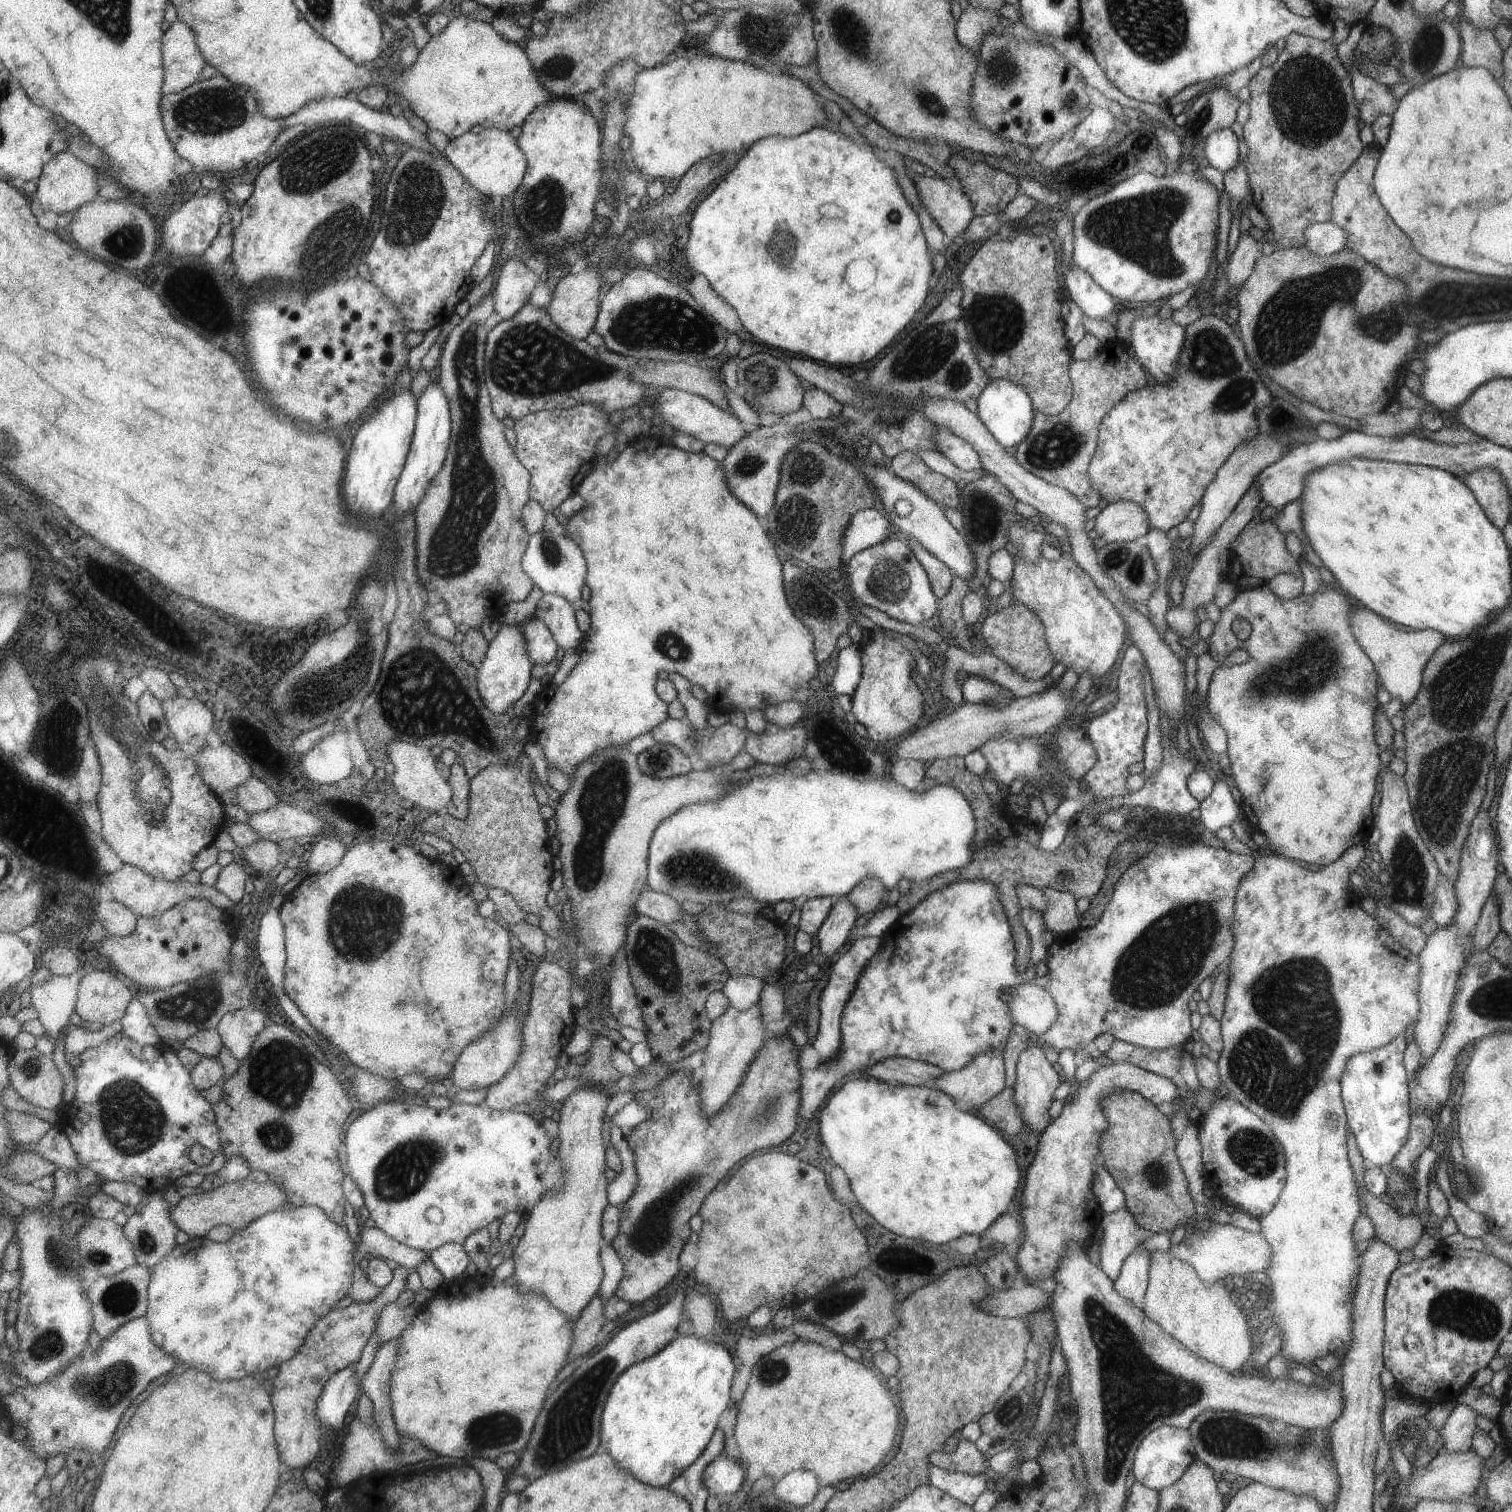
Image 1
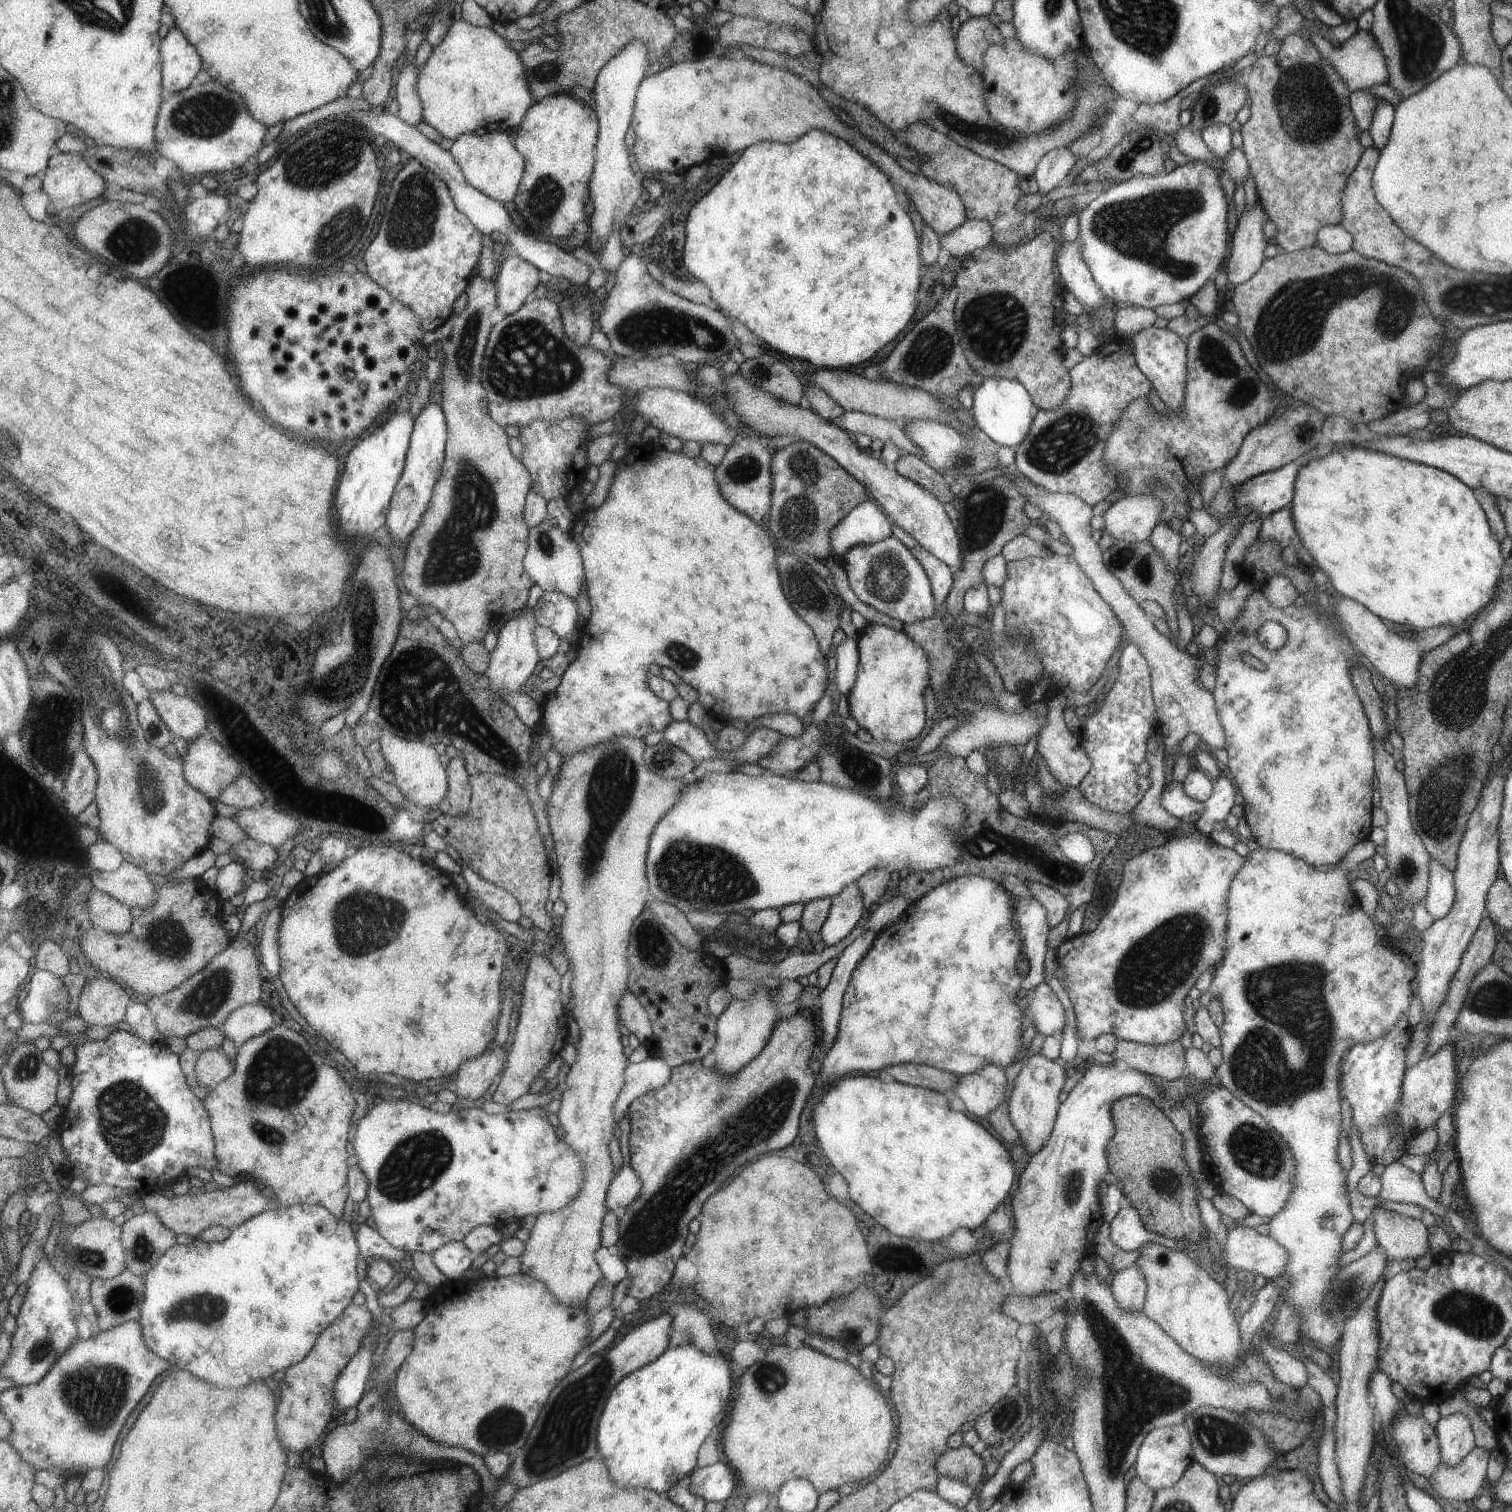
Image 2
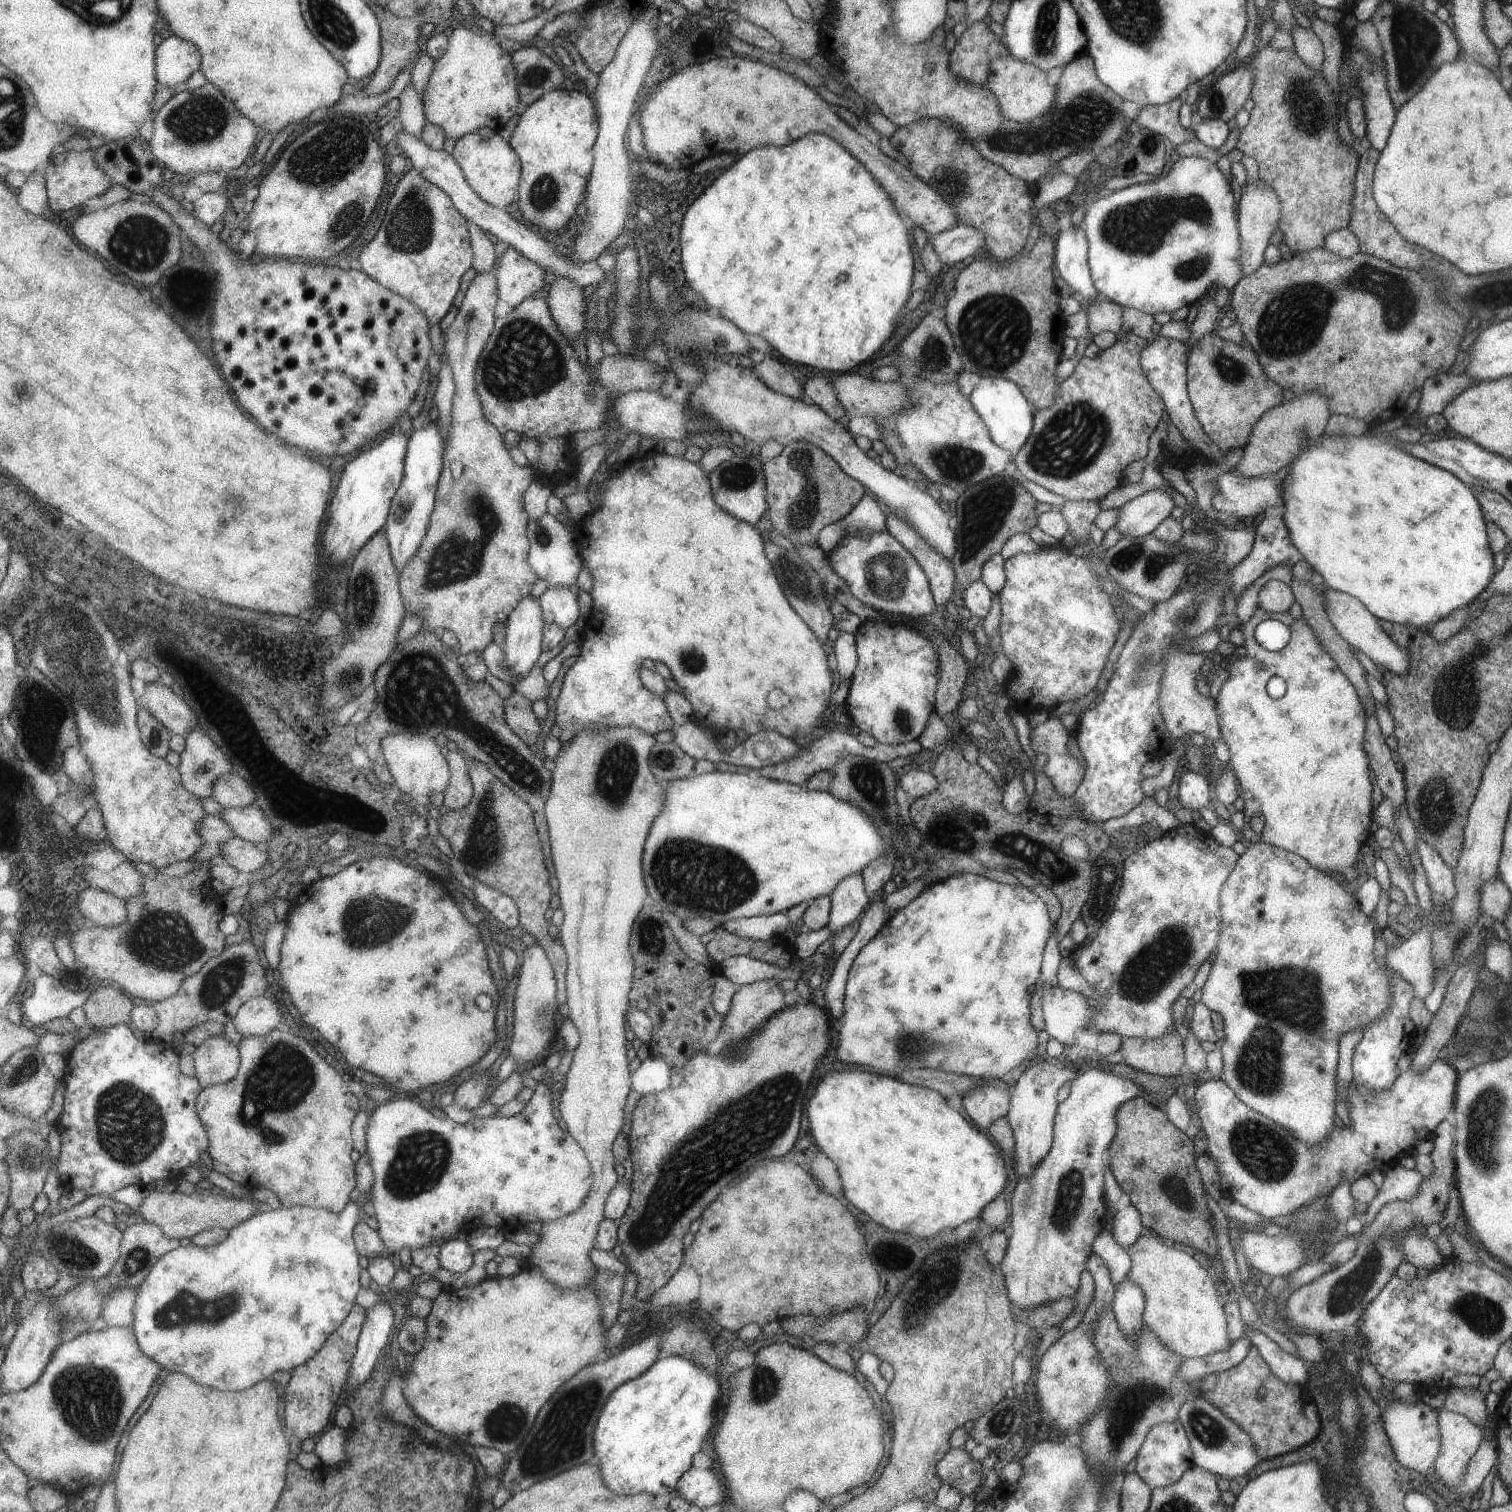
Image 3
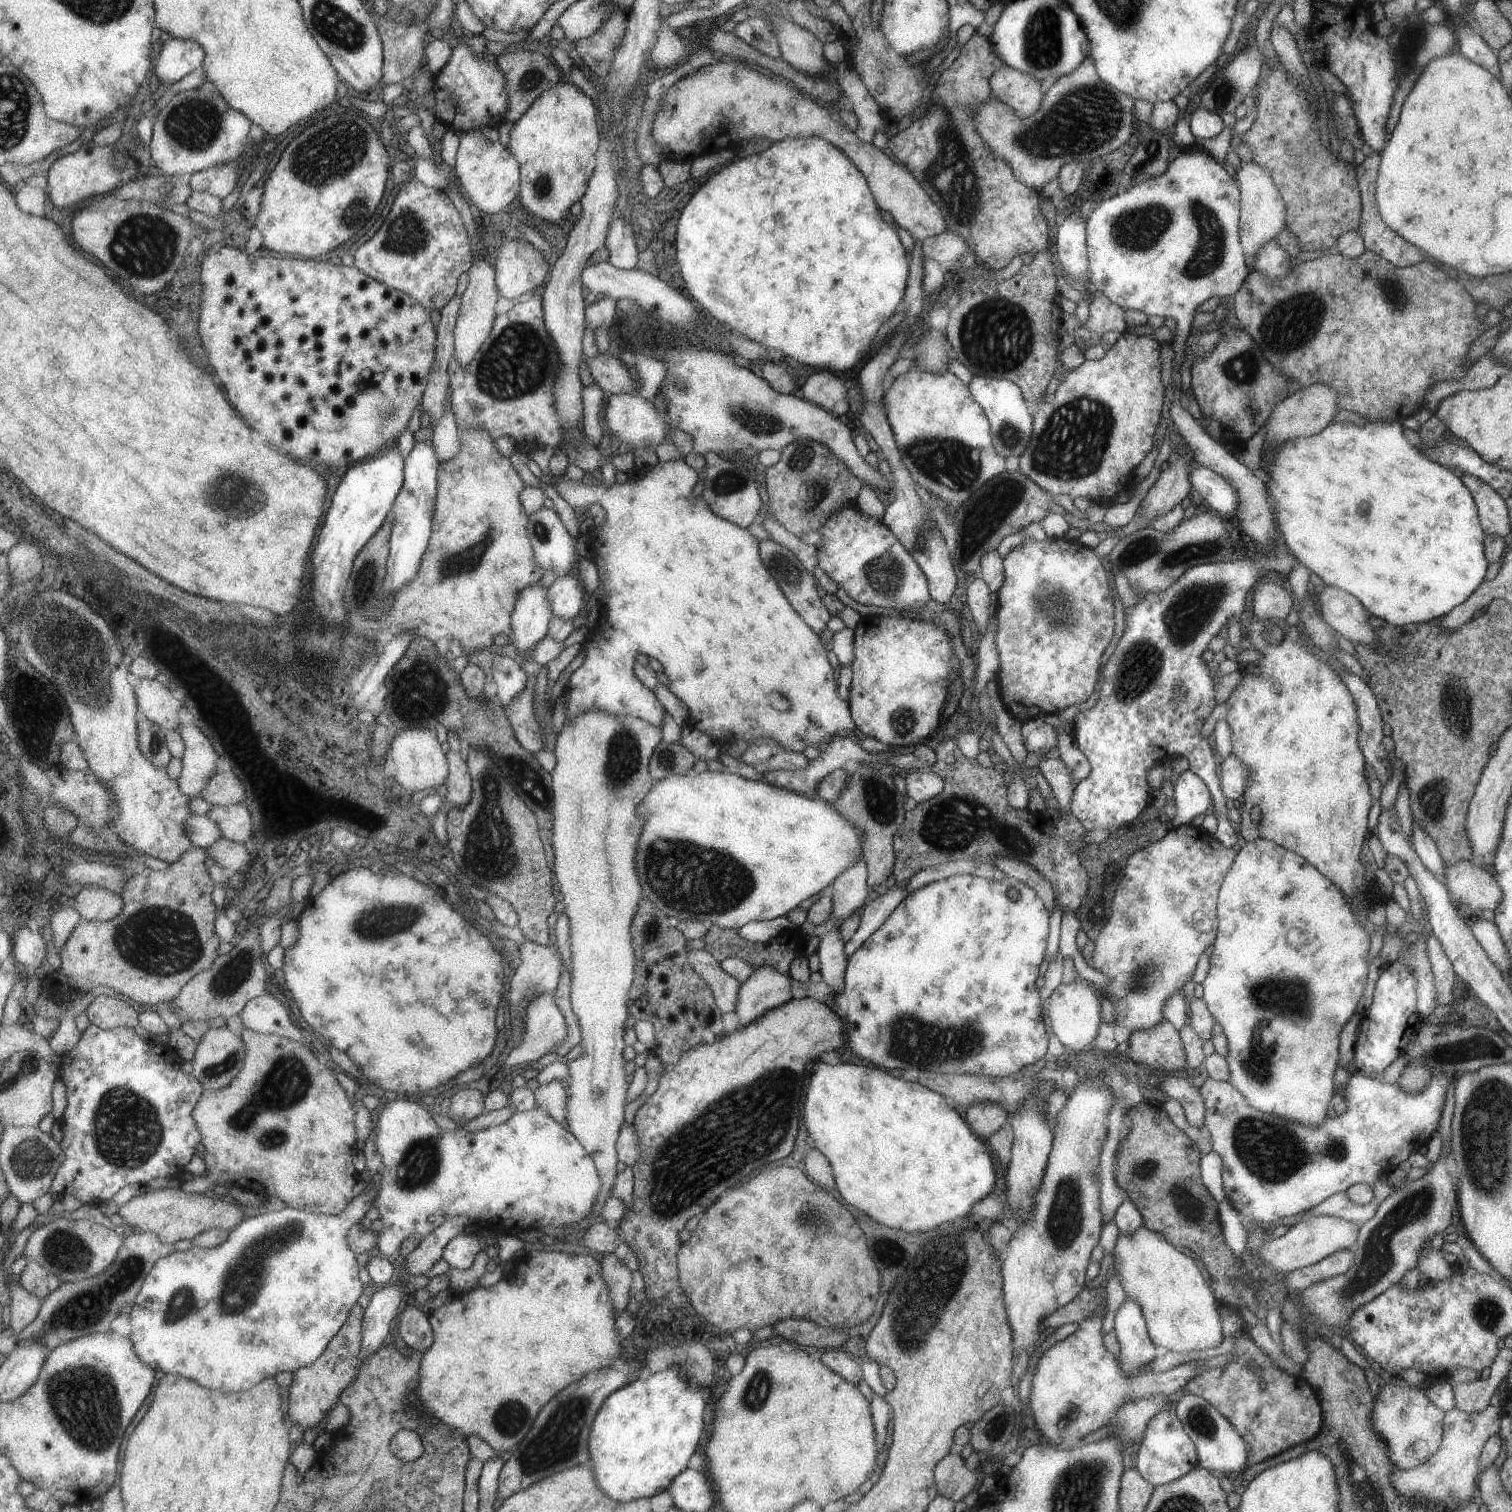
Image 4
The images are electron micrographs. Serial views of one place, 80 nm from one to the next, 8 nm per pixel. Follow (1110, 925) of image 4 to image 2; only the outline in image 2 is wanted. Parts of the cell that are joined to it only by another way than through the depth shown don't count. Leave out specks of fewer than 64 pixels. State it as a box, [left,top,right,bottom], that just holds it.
[1055,830,1244,1045]

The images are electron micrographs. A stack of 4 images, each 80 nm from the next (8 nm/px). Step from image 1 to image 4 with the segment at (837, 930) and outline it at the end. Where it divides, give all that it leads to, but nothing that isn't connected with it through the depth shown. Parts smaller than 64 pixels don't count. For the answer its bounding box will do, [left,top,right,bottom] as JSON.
[831,857,867,920]

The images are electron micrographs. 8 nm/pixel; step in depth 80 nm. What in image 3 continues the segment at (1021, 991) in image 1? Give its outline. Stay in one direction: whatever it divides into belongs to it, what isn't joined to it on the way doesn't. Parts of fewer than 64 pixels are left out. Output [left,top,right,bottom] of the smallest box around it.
[1040,985,1094,1046]

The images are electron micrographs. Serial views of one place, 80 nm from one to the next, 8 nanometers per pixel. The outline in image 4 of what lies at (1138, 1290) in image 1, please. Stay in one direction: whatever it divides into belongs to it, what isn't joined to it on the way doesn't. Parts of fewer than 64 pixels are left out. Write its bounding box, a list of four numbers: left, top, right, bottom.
[1113,1296,1155,1375]

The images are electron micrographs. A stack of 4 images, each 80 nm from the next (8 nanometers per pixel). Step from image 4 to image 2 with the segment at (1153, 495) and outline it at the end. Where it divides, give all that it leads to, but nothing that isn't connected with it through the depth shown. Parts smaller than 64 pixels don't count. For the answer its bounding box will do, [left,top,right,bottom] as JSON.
[1102,495,1162,541]

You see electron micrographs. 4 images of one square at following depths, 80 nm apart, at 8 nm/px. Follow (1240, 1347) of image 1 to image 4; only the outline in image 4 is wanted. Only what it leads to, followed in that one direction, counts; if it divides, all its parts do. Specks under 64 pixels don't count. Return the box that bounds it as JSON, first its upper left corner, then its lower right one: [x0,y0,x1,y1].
[1112,1224,1222,1352]

